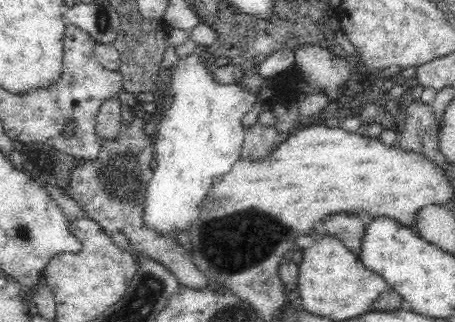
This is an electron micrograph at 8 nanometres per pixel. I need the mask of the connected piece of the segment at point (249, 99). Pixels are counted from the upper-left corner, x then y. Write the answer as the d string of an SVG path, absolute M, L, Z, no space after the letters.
M193 52L178 58L177 63L173 65L170 86L168 97L172 99L172 104L164 111L164 115L160 115L161 119L155 129L156 136L153 138L157 168L153 170L152 179L148 182L142 218L147 227L170 238L174 238L175 232L180 230L185 243L188 229L197 218L199 205L211 190L212 182L218 176L228 173L237 159L240 159L246 130L242 125L242 117L254 107L257 97L240 85L217 83L212 76L212 67Z

